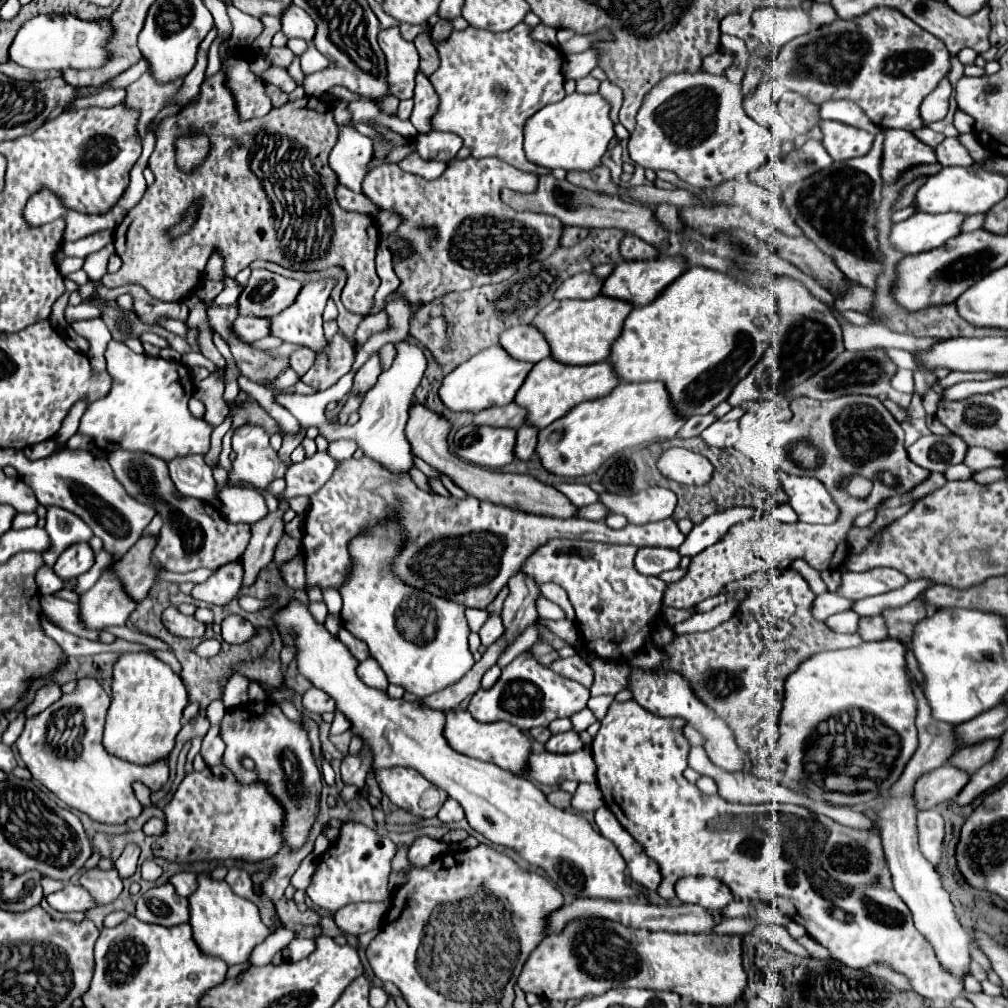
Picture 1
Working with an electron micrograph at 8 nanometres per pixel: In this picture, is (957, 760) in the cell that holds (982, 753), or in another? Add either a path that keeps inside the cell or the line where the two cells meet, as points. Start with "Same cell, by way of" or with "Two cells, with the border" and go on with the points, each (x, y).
Same cell, by way of (970, 758)

